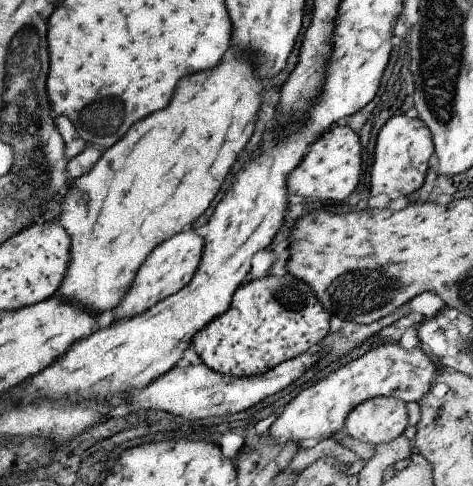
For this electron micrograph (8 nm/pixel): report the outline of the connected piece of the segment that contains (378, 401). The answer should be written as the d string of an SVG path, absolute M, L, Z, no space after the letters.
M371 398L369 402L355 406L355 410L345 420L343 432L347 436L355 438L355 442L359 442L359 444L365 444L365 446L373 444L377 448L377 446L389 444L395 438L399 438L407 426L409 426L407 404L401 398Z

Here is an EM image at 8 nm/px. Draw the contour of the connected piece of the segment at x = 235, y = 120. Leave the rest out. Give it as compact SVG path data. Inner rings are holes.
M231 46L227 54L213 70L195 72L189 74L189 78L183 78L167 108L151 114L151 118L143 118L139 126L131 126L131 134L127 134L123 142L105 150L87 174L69 182L71 190L63 196L63 218L59 218L59 226L71 234L75 262L71 262L71 274L65 274L65 280L55 296L75 298L75 302L89 306L87 310L91 310L91 314L103 314L109 318L109 312L129 288L135 270L147 254L205 212L229 174L237 152L243 150L253 134L263 94L261 80L255 76L253 66L247 64L247 56L237 46Z

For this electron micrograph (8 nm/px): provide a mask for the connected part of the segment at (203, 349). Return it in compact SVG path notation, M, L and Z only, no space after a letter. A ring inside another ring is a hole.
M291 274L261 278L239 286L231 308L195 334L193 350L205 366L223 376L253 378L317 346L327 334L327 320L327 310L317 304L311 286L305 282L299 282Z

